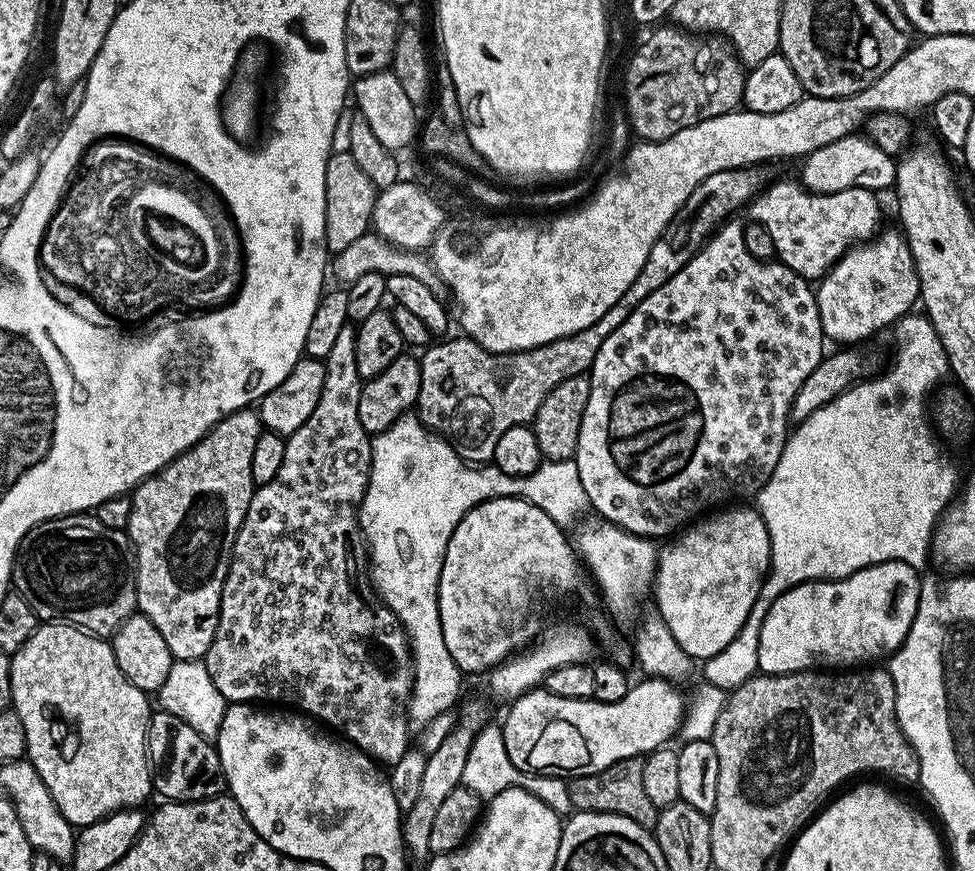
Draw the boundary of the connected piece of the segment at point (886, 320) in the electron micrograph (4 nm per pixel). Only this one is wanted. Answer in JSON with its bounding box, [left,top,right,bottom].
[815,231,920,346]

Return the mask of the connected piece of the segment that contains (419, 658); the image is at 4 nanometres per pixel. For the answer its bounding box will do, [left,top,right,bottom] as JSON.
[358,414,589,730]

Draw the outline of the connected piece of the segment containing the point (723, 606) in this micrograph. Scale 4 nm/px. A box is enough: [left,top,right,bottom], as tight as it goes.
[654,506,772,662]

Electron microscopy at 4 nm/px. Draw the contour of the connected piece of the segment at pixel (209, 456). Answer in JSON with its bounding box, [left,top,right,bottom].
[126,406,261,661]

